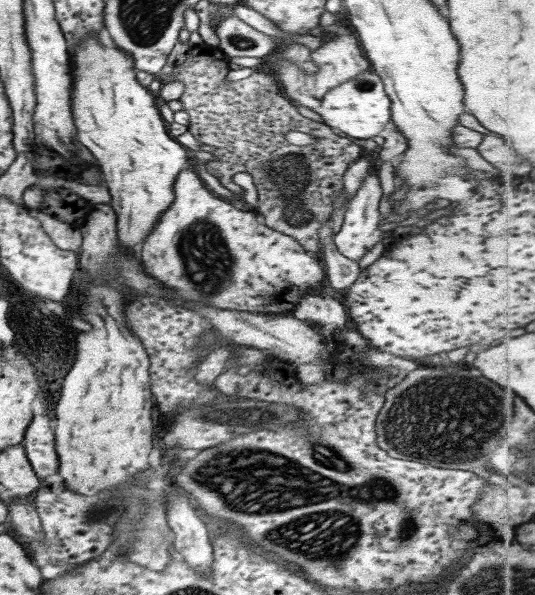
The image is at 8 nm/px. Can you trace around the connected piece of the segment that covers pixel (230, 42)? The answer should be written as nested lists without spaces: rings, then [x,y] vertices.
[[[237,16],[225,17],[221,21],[217,21],[215,25],[215,33],[219,39],[218,50],[222,51],[227,59],[231,57],[268,57],[271,51],[276,47],[277,39],[273,36],[265,35],[253,27],[239,20]]]

